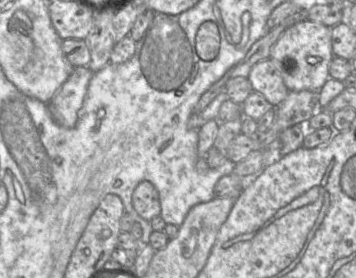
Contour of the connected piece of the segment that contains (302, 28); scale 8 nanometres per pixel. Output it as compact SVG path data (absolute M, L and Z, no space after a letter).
M307 19L288 27L274 44L269 58L275 63L289 91L320 91L330 78L329 65L334 57L331 28Z

